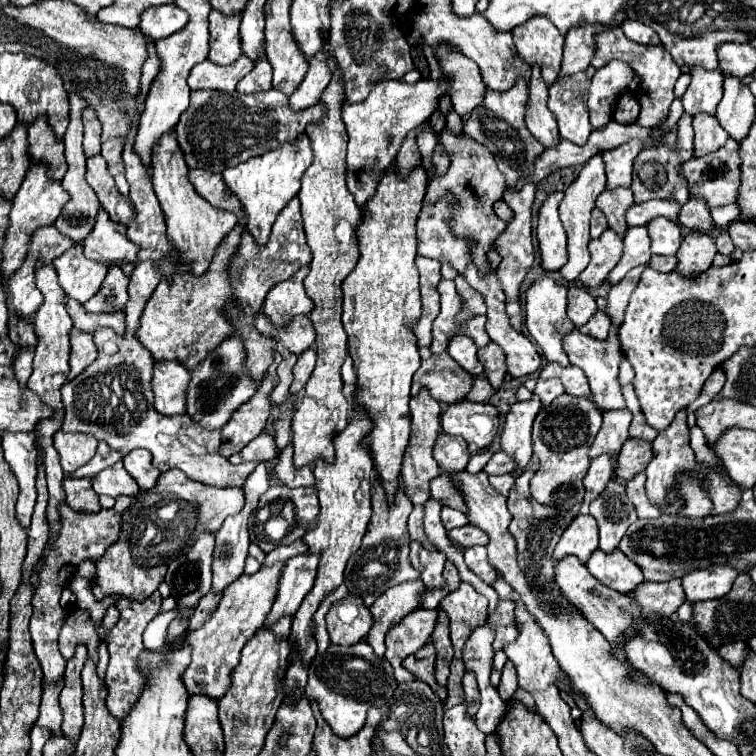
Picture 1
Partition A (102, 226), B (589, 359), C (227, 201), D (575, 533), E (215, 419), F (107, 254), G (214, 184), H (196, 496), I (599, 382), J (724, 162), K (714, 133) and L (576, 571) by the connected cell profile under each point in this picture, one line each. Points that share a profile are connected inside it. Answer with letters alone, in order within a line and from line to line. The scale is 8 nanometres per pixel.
A F
B I
C G
D
E
H
J
K
L

